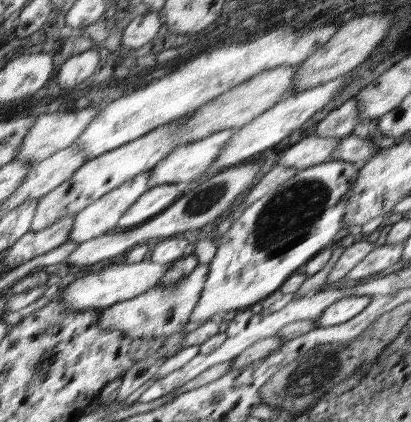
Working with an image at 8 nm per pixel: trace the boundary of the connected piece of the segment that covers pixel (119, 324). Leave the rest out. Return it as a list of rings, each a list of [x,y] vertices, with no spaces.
[[[199,264],[186,278],[176,282],[175,286],[158,284],[136,297],[118,301],[111,307],[101,310],[99,324],[103,330],[112,330],[126,340],[173,337],[189,322],[192,310],[202,296],[203,286],[209,273],[208,264]]]

